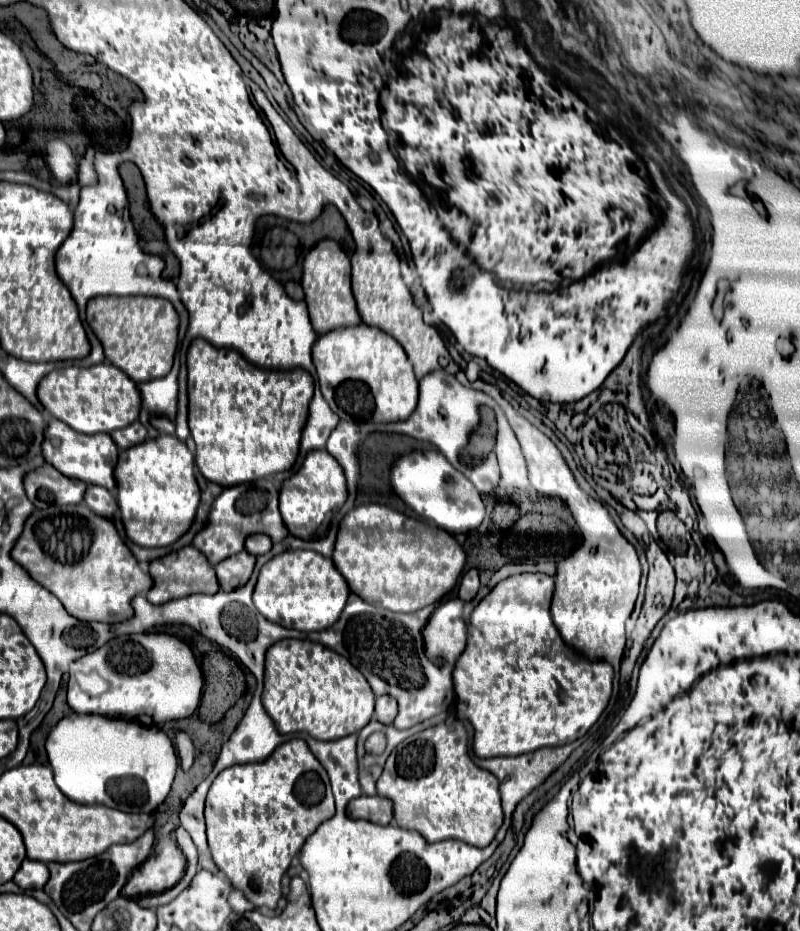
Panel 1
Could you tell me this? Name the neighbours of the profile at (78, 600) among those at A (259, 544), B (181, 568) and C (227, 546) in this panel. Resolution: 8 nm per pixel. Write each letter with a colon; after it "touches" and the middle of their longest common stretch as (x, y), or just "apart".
A: apart
B: touches (152, 579)
C: apart

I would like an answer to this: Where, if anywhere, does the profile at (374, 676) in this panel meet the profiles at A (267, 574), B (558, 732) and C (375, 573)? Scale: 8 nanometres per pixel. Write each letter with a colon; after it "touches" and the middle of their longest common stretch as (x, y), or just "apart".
A: touches (336, 620)
B: touches (452, 674)
C: touches (386, 608)

